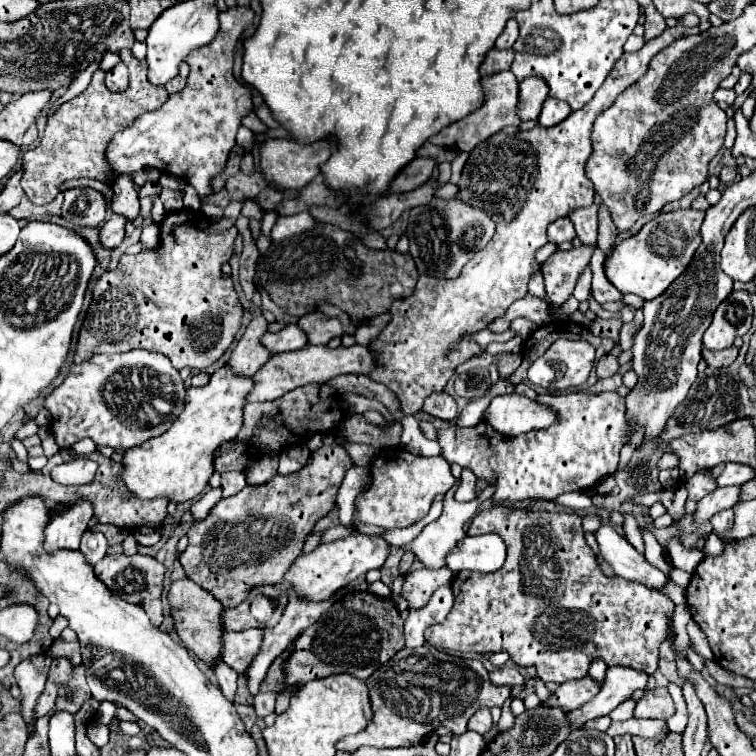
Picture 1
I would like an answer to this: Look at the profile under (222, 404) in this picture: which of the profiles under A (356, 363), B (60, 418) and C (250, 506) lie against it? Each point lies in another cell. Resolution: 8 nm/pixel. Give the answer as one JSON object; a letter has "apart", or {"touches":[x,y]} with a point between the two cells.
{"A":{"touches":[250,389]},"B":{"touches":[167,429]},"C":"apart"}

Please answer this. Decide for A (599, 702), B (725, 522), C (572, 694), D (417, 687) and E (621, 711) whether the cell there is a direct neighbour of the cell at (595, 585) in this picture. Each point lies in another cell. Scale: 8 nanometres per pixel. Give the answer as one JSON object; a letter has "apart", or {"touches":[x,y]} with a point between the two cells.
{"A":{"touches":[630,668]},"B":"apart","C":{"touches":[574,679]},"D":{"touches":[434,646]},"E":"apart"}

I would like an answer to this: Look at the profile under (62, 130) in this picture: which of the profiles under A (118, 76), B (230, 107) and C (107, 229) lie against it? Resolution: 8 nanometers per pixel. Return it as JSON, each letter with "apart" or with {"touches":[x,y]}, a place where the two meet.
{"A":{"touches":[126,84]},"B":{"touches":[126,128]},"C":"apart"}

